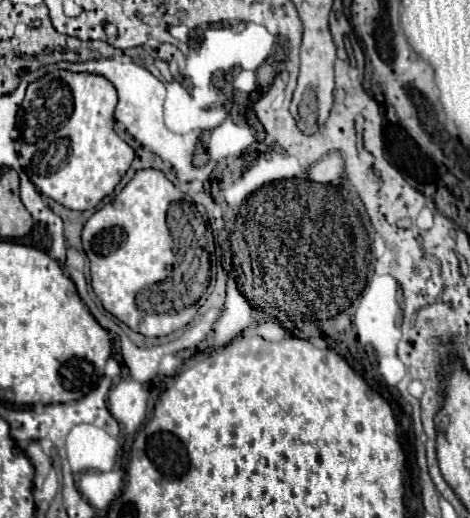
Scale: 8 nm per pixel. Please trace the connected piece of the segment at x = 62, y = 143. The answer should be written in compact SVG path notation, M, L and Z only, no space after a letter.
M50 70L26 88L18 112L20 156L36 188L72 210L90 210L108 196L130 168L134 150L114 130L118 92L104 76Z

